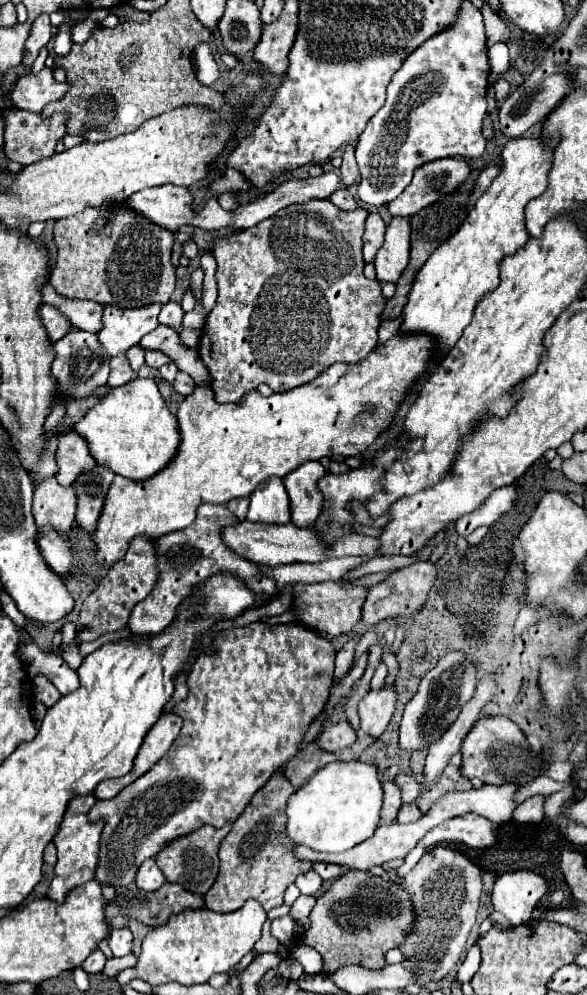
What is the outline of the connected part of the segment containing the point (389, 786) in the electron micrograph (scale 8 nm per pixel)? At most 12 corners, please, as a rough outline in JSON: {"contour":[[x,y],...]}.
{"contour":[[393,782],[383,784],[381,822],[395,820],[401,792]]}

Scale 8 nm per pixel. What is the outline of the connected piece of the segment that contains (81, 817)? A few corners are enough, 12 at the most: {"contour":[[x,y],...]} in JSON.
{"contour":[[95,794],[73,798],[57,828],[55,878],[47,896],[93,880],[103,820]]}

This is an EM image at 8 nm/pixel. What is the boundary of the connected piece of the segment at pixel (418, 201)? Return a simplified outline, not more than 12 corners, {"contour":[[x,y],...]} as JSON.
{"contour":[[465,158],[418,167],[391,216],[413,216],[453,194],[471,174]]}

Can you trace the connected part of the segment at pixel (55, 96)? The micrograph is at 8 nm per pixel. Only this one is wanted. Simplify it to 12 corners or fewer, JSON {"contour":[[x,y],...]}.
{"contour":[[53,70],[17,78],[13,108],[41,112],[69,86],[53,86]]}

